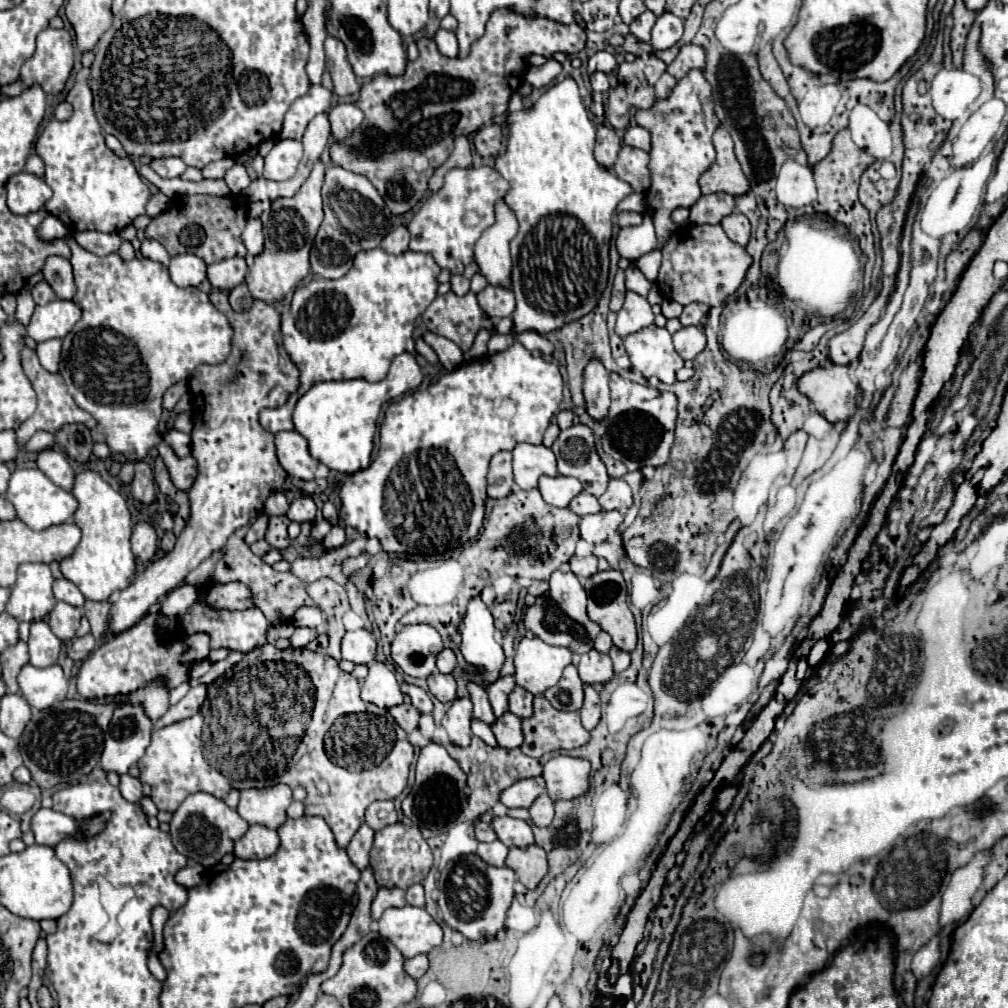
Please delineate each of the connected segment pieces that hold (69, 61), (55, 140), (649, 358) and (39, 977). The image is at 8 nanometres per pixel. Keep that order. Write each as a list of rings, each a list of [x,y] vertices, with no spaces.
[[[45,28],[37,36],[35,54],[23,64],[21,80],[25,86],[41,84],[47,94],[59,94],[73,68],[73,42],[65,28]]]
[[[81,68],[67,94],[67,102],[73,106],[73,116],[61,124],[47,124],[35,144],[35,152],[45,164],[43,180],[53,190],[45,210],[65,222],[69,230],[119,232],[129,226],[133,218],[145,214],[145,204],[151,194],[133,162],[129,158],[115,156],[105,146],[101,126],[93,112],[89,76],[90,68]]]
[[[655,324],[623,338],[631,366],[645,378],[659,378],[665,384],[677,382],[675,370],[683,368],[683,358],[675,352],[671,334]]]
[[[41,936],[37,940],[37,944],[35,944],[35,950],[33,950],[33,964],[31,964],[33,980],[29,984],[29,1002],[31,1002],[31,998],[35,998],[33,994],[43,984],[43,970],[45,970],[45,966],[47,966],[47,944],[45,944],[45,936]]]

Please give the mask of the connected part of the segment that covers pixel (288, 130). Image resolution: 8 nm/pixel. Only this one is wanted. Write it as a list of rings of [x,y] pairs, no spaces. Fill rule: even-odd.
[[[321,84],[311,86],[309,92],[301,98],[297,98],[285,118],[283,118],[283,128],[279,132],[279,138],[293,138],[293,140],[301,140],[309,120],[313,116],[317,116],[319,112],[327,112],[331,104],[331,90],[323,88]]]

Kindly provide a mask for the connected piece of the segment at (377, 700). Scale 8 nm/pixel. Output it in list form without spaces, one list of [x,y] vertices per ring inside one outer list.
[[[383,662],[369,664],[369,674],[361,686],[361,698],[365,702],[373,702],[379,708],[391,708],[403,702],[395,674]]]

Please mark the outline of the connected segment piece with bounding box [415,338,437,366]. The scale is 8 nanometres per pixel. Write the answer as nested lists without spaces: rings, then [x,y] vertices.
[[[419,338],[417,342],[415,342],[415,348],[417,348],[417,352],[429,362],[429,364],[437,364],[437,354],[435,354],[435,350],[431,348],[431,346],[427,346],[425,342],[423,342],[423,338]]]

